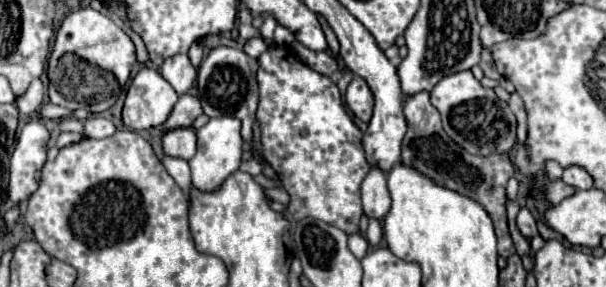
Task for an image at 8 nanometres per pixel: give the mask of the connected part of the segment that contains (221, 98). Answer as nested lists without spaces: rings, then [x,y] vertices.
[[[231,47],[211,49],[207,59],[199,67],[197,87],[199,87],[199,101],[203,105],[205,115],[237,117],[241,121],[241,137],[243,141],[251,143],[251,153],[255,155],[253,121],[255,121],[255,109],[259,103],[259,95],[257,95],[257,79],[249,67],[249,57],[241,49],[231,49]]]

